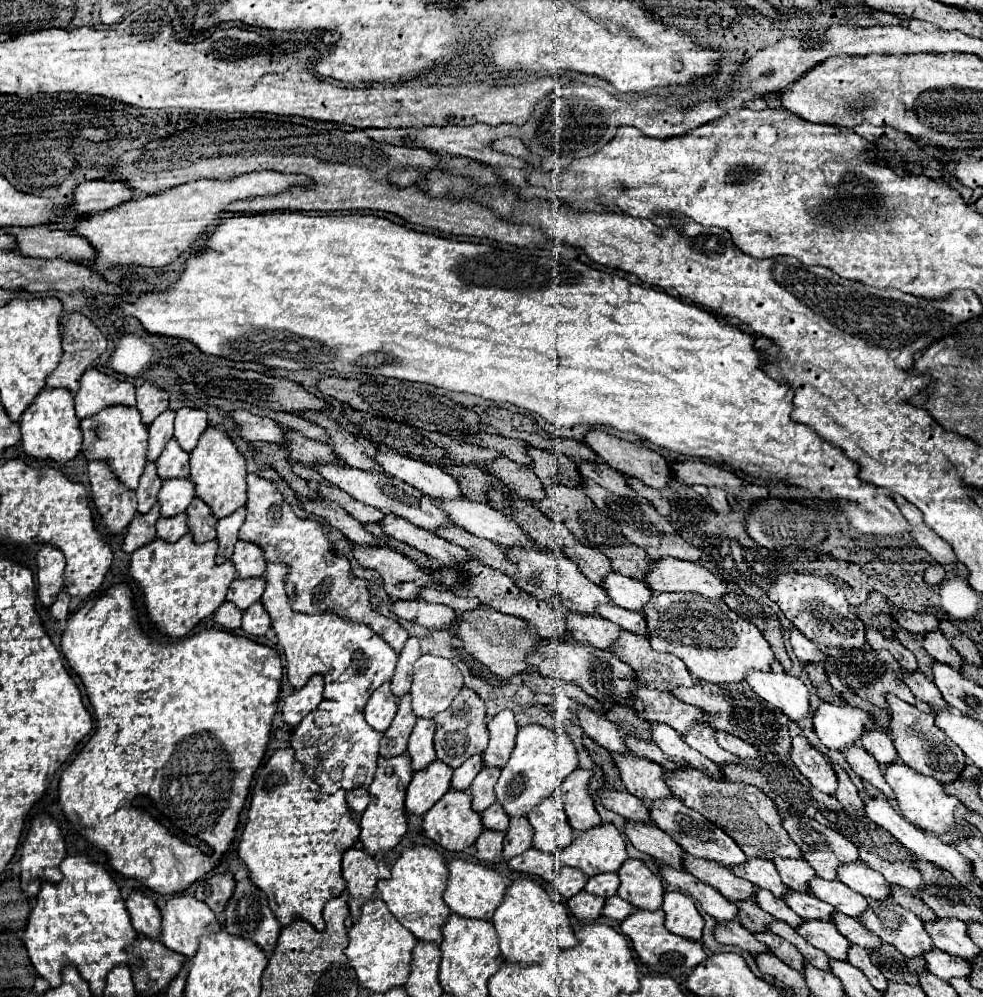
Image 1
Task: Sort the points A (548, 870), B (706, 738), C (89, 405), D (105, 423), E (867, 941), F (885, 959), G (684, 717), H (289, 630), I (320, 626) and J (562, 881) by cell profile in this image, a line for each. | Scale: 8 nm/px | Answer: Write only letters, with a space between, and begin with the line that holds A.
A
B
C
D
E
F
G
H I
J

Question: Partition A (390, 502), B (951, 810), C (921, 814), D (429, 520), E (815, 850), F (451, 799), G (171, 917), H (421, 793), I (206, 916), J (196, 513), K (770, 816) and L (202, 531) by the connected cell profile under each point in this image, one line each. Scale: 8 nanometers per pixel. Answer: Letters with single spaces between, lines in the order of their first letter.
A D
B C
E
F
G I
H
J L
K

